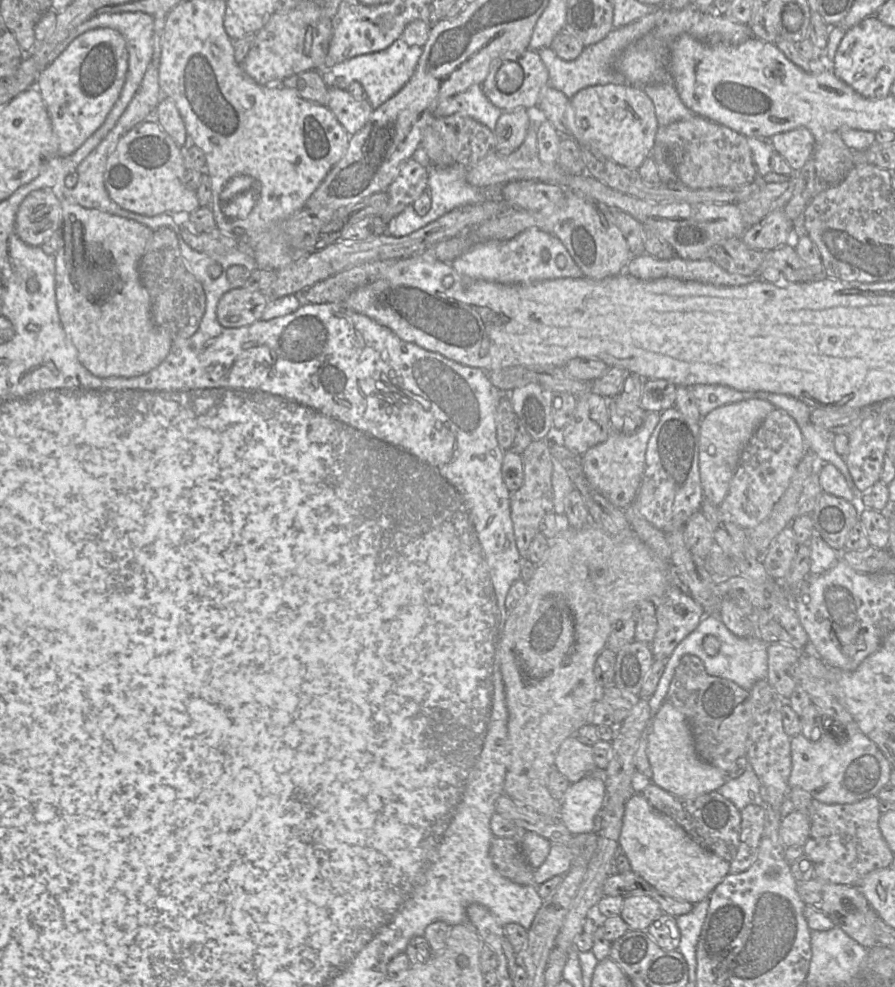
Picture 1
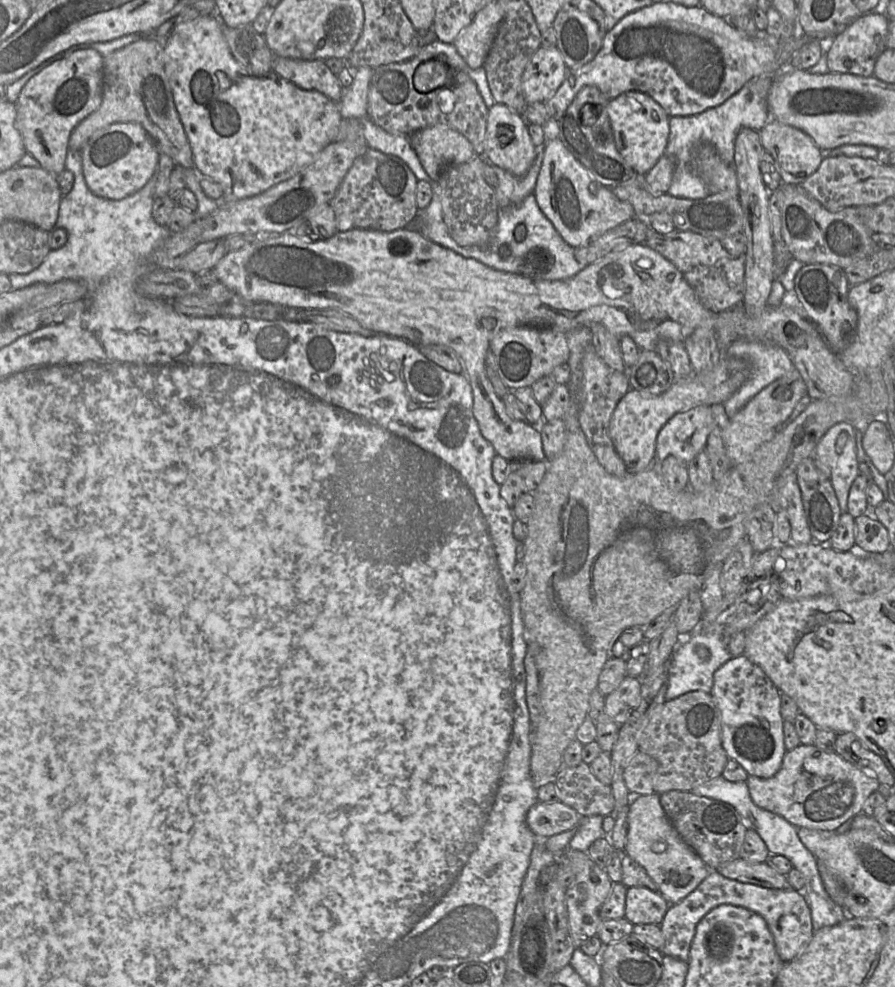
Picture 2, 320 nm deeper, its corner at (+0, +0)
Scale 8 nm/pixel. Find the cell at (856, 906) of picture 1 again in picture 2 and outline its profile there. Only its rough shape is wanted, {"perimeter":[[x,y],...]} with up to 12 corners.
{"perimeter":[[739,857],[716,870],[726,878],[774,889],[790,888],[769,862]]}

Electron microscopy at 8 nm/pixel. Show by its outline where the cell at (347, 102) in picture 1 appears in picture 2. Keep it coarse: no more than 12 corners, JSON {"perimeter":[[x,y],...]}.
{"perimeter":[[275,56],[273,72],[338,103],[342,86],[320,59]]}

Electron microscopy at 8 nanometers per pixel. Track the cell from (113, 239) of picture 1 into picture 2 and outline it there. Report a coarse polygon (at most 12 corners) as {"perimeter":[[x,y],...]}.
{"perimeter":[[77,49],[18,96],[26,153],[56,177],[101,104],[104,58]]}

